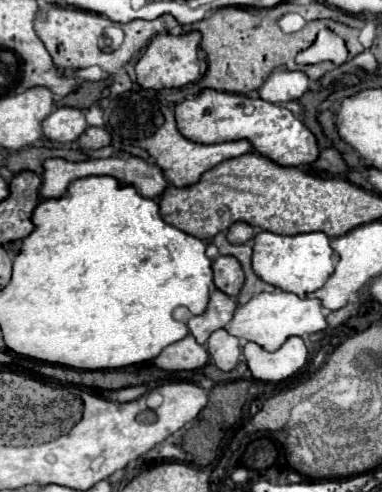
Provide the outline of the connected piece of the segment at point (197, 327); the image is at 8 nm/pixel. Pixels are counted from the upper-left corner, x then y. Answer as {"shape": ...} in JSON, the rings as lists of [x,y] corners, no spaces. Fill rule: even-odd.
{"shape":[[[213,289],[211,291],[211,301],[209,301],[209,307],[205,309],[205,313],[193,315],[187,323],[191,335],[197,339],[197,343],[205,345],[213,331],[223,329],[231,321],[235,307],[237,305],[229,295],[225,295],[219,289]]]}

